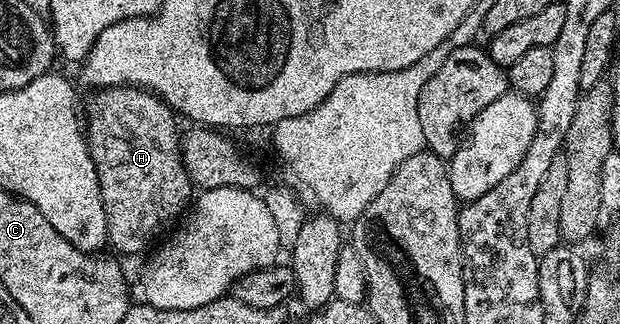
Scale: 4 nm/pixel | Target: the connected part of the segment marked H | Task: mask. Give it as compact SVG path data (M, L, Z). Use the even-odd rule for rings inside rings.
M121 85L121 86L108 86L106 88L99 88L94 91L95 94L91 98L91 103L86 103L85 106L85 133L87 136L87 147L91 153L93 164L97 168L97 180L101 188L101 200L105 208L105 216L107 217L107 241L110 249L120 250L123 254L139 254L179 213L186 211L193 202L193 183L189 172L183 163L183 148L181 145L181 129L175 121L177 115L158 94L144 90L137 86Z

